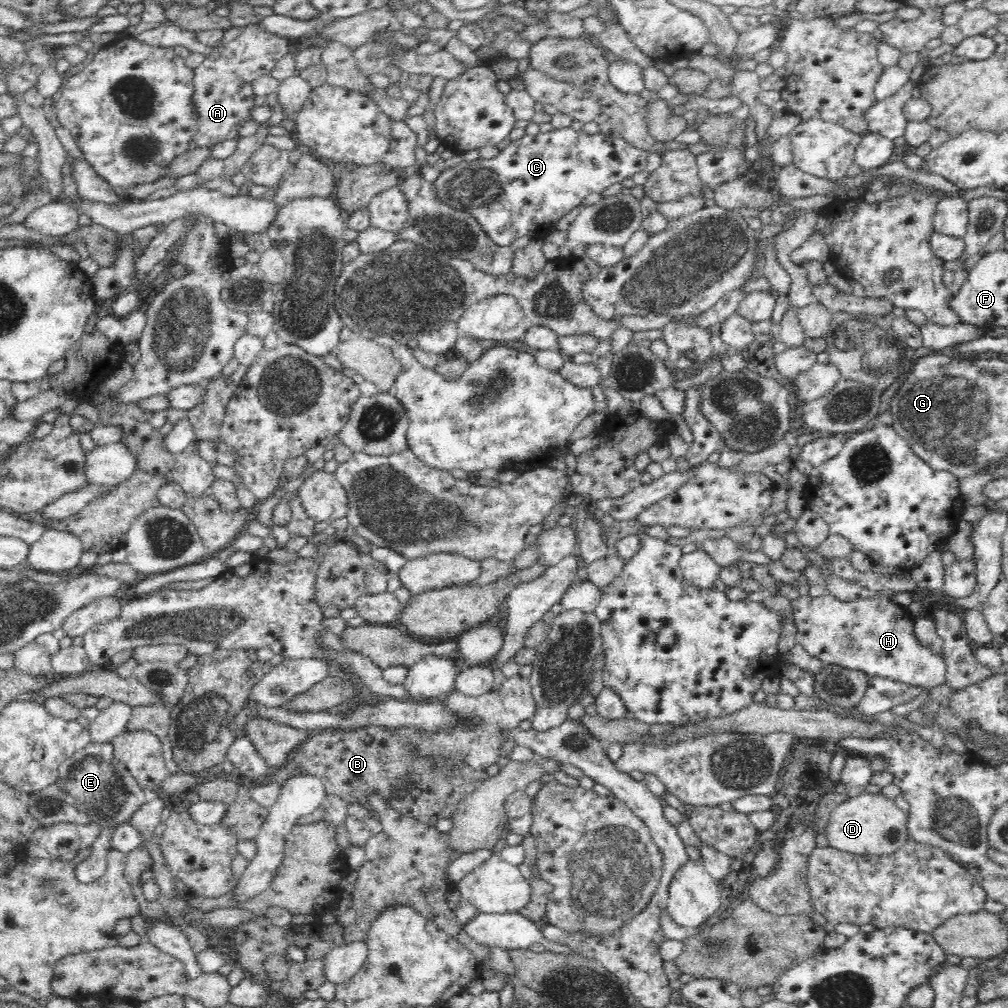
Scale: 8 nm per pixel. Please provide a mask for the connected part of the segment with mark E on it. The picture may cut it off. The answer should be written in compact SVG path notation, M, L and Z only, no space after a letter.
M89 743L83 750L64 760L60 764L56 784L64 792L67 801L90 815L92 822L113 821L116 826L122 821L129 822L130 817L147 804L151 796L126 771L126 766L114 759L114 747L111 743Z

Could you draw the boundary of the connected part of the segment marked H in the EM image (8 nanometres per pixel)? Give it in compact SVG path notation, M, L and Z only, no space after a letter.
M832 594L816 597L810 597L810 595L800 595L798 598L791 600L791 607L793 618L792 626L795 627L797 631L797 642L801 644L810 655L822 660L822 662L824 662L825 664L835 664L852 670L861 670L864 671L868 676L899 680L910 685L923 687L926 690L931 689L934 686L938 686L946 681L947 664L945 658L943 657L943 653L934 653L934 651L932 651L932 649L930 649L928 645L924 645L922 644L922 642L920 642L920 639L916 637L916 633L914 633L913 629L914 617L910 614L906 607L894 604L892 600L888 600L888 597L874 594L870 595L869 597L855 598L854 600L842 600L838 599L838 597Z

